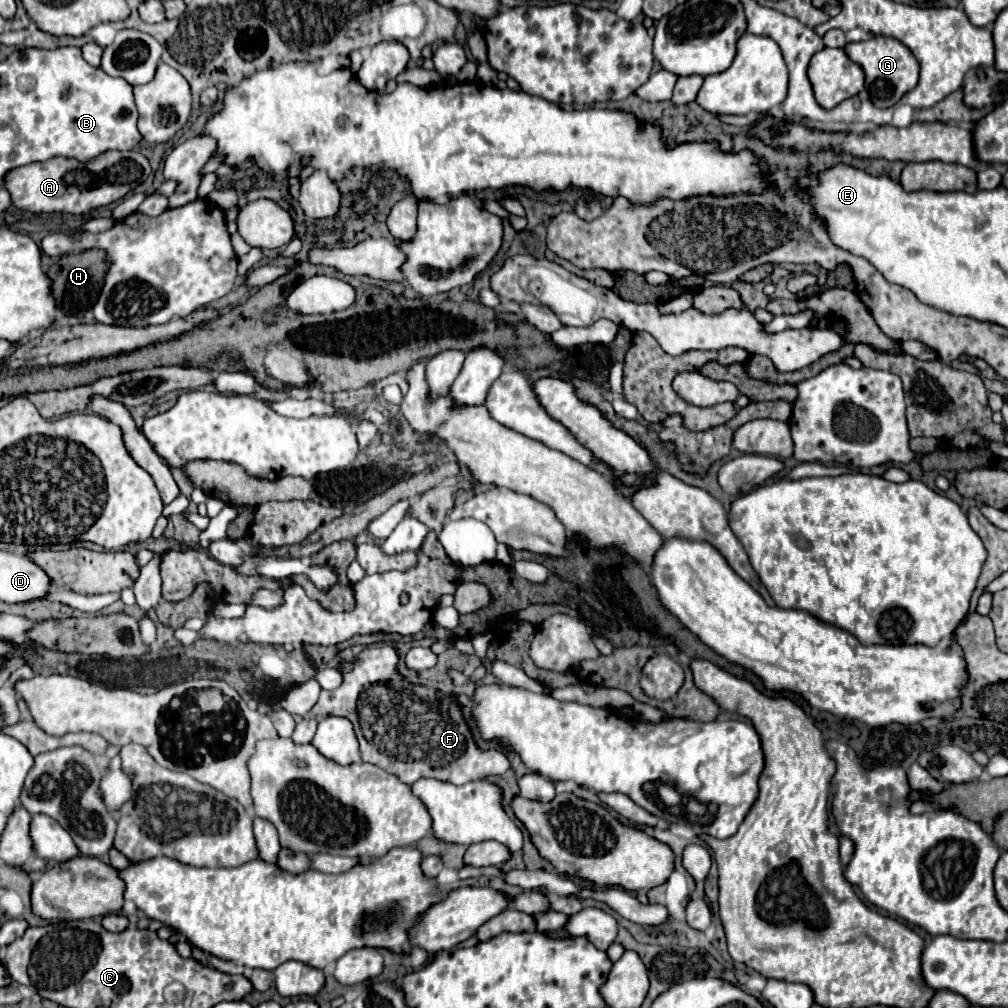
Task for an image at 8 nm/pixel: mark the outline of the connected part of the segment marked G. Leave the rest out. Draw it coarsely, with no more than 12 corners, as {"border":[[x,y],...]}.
{"border":[[898,40],[846,44],[878,108],[918,84],[918,62]]}

